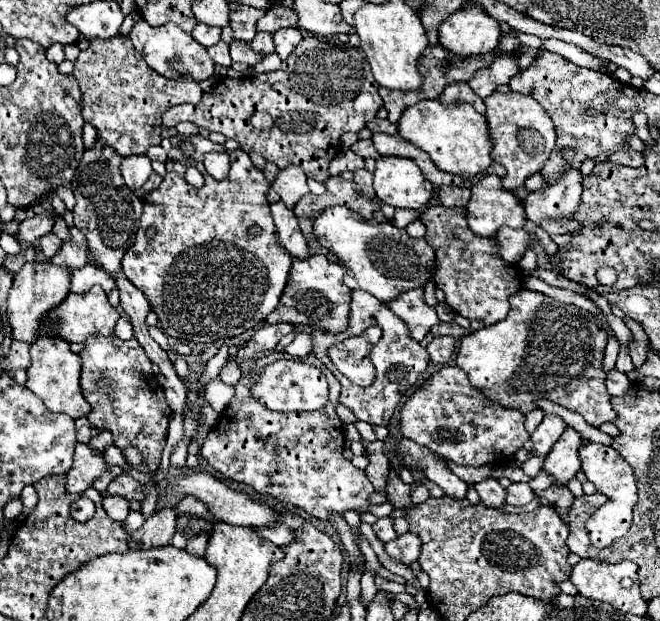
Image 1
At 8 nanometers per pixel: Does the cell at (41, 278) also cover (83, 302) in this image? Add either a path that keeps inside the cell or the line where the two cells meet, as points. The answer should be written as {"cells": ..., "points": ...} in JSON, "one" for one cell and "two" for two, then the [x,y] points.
{"cells":"two","points":[[38,338],[42,318],[49,312],[49,309],[54,309],[57,305],[60,305],[61,301],[70,292]]}

